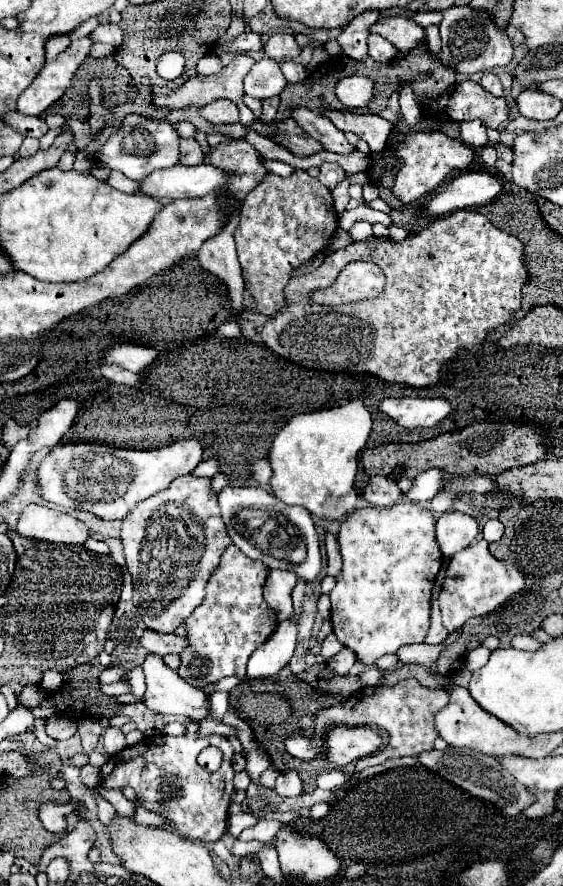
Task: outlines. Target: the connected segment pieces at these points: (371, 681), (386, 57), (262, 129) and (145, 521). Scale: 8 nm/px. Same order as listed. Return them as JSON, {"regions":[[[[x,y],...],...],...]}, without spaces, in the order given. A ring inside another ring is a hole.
{"regions":[[[[369,667],[369,669],[365,669],[359,677],[361,677],[361,683],[363,683],[365,687],[367,687],[367,685],[379,685],[383,673],[381,673],[381,669],[377,669],[377,667]]],[[[373,33],[369,35],[369,57],[379,63],[389,63],[397,55],[397,47],[389,43],[385,37]]],[[[285,119],[283,123],[271,123],[271,125],[263,125],[261,121],[253,121],[253,129],[259,135],[273,135],[275,139],[283,141],[283,145],[297,157],[309,157],[313,153],[323,151],[323,145],[313,139],[309,133],[305,133],[297,123],[293,123],[293,119]]],[[[183,475],[177,477],[167,489],[141,501],[123,521],[121,541],[125,547],[127,569],[133,577],[133,603],[141,611],[145,627],[161,633],[173,633],[205,599],[205,585],[215,573],[221,553],[231,545],[221,509],[217,503],[217,491],[211,489],[211,479]]]]}

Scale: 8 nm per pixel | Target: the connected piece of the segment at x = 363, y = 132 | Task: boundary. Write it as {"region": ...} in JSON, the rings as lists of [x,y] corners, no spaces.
{"region":[[[325,111],[325,117],[333,121],[333,125],[341,131],[351,131],[365,139],[371,147],[371,151],[383,151],[395,123],[379,117],[379,115],[359,115],[359,113],[349,113],[349,111]]]}

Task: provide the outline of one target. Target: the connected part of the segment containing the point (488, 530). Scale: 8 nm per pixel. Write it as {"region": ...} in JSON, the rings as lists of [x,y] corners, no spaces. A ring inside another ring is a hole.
{"region":[[[487,519],[485,525],[483,525],[483,537],[487,541],[497,541],[501,539],[501,533],[503,533],[503,525],[499,519]]]}

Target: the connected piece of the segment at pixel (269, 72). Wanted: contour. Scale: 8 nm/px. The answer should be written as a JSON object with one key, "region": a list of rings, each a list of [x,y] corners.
{"region":[[[261,59],[245,77],[245,93],[255,99],[269,99],[283,93],[287,79],[283,77],[279,63],[273,59]]]}

